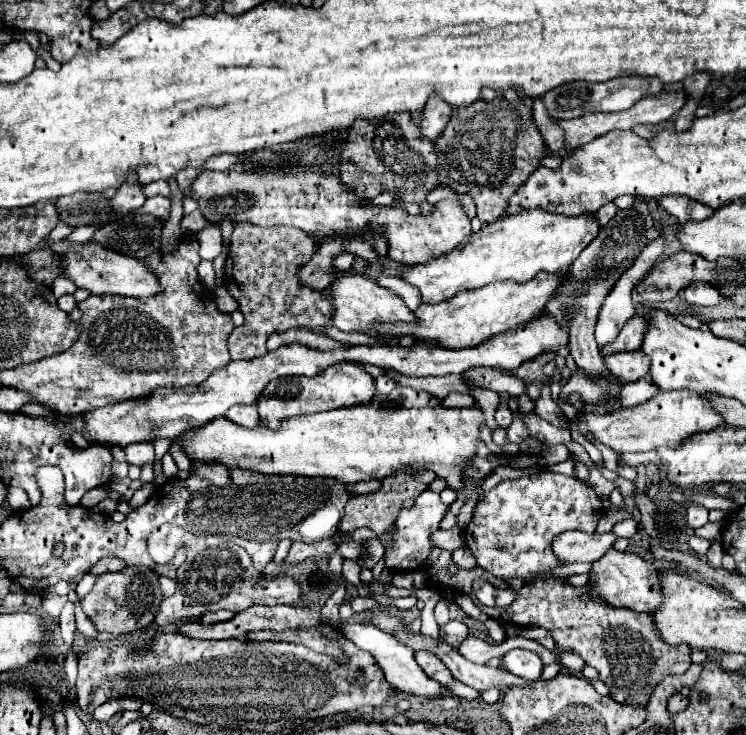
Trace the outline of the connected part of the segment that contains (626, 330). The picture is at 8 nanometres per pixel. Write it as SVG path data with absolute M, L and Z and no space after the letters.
M635 314L631 320L627 320L627 324L623 326L623 330L619 333L619 338L606 346L599 347L602 356L639 350L641 344L643 344L647 322L649 320L639 316L639 314Z

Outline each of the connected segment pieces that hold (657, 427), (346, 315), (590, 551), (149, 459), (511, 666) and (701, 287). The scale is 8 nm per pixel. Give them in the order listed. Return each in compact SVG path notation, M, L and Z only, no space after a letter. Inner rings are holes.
M691 390L659 392L645 404L621 408L611 414L579 414L581 434L587 440L599 440L615 452L647 452L661 446L677 448L687 436L703 430L715 430L725 424L723 416L711 406L707 398Z
M357 274L337 276L329 290L331 290L333 304L335 304L333 326L337 326L343 332L361 332L361 334L371 334L377 340L387 340L383 334L373 330L373 322L387 324L387 322L411 322L411 320L415 320L415 314L407 308L407 304L393 290L383 288L365 276L357 276Z
M579 530L563 532L553 540L553 550L557 558L565 564L573 562L597 562L613 544L617 536L613 532L587 534Z
M145 442L143 444L129 444L125 448L125 454L127 454L127 462L135 464L135 466L145 466L145 464L155 464L157 462L153 446L145 444Z
M517 648L517 650L509 650L503 656L503 668L515 676L521 676L527 680L537 680L541 676L543 662L535 652Z
M695 282L685 288L685 300L695 306L717 306L721 302L721 294L705 282Z

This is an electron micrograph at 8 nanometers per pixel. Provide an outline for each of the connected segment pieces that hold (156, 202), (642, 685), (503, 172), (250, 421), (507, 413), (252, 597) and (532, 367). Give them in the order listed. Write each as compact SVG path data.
M153 196L153 198L147 198L147 202L139 208L139 212L143 214L153 214L161 220L167 220L169 218L169 210L171 210L171 202L165 198L165 196Z
M565 578L533 580L533 582L527 582L519 590L519 596L511 606L507 606L503 610L501 608L485 608L485 612L499 622L517 624L517 626L525 626L525 628L535 628L535 626L545 628L547 632L551 632L551 636L555 640L555 648L559 652L571 650L571 652L579 654L587 666L593 666L599 672L599 678L611 688L611 696L617 702L645 706L649 702L653 688L657 686L657 682L663 680L663 676L683 674L691 666L691 660L689 660L691 648L687 644L679 644L679 646L665 644L665 640L659 636L659 632L655 632L655 622L653 622L651 614L631 612L629 608L615 608L601 598L593 598L591 588L593 586L589 586L589 584L573 586Z
M477 100L469 108L453 108L447 128L435 140L441 186L449 186L457 194L469 194L481 222L495 222L505 216L509 196L527 182L549 154L531 114L531 106L523 100Z
M255 404L253 406L233 406L225 416L227 416L227 420L231 420L231 422L235 422L239 426L245 426L245 428L261 426L261 420L259 420Z
M501 392L499 394L499 406L497 406L497 412L495 412L497 422L501 422L503 428L507 428L511 424L511 420L513 420L513 414L511 414L511 410L507 406L507 400L509 400L509 394L507 392Z
M203 536L195 538L195 542L187 546L187 560L177 570L177 590L173 596L161 602L155 624L161 628L169 628L169 624L181 626L199 620L205 612L231 610L233 614L237 614L253 604L299 606L301 588L293 578L287 576L265 578L263 574L257 574L251 562L241 560L241 546L219 536Z
M545 352L545 354L541 354L541 356L533 358L533 360L523 362L523 364L515 370L515 374L527 384L529 396L531 396L533 400L539 398L543 384L547 384L547 386L551 384L551 376L547 376L547 374L543 372L543 366L545 366L549 360L553 360L553 358L555 358L555 352Z

